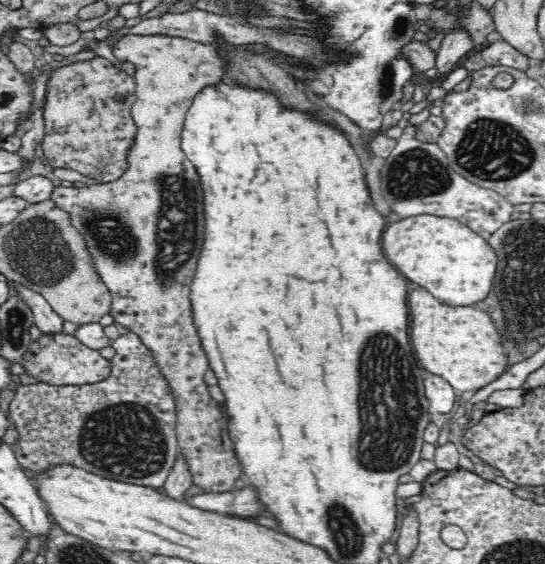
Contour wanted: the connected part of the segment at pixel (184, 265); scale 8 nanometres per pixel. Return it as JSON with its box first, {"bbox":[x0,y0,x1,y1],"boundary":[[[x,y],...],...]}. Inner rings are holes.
{"bbox":[50,34,242,493],"boundary":[[[160,34],[124,35],[124,37],[118,38],[115,41],[114,47],[112,47],[112,53],[119,61],[130,61],[135,67],[133,78],[135,79],[136,99],[131,107],[131,116],[138,131],[136,131],[136,137],[134,137],[134,145],[132,145],[132,149],[130,149],[128,153],[128,169],[126,169],[126,171],[122,173],[122,177],[119,177],[116,181],[86,185],[86,187],[83,188],[75,186],[56,186],[54,187],[54,191],[52,191],[52,195],[50,195],[50,200],[54,201],[54,204],[70,214],[71,225],[81,235],[84,235],[86,247],[88,247],[88,251],[90,251],[92,257],[94,257],[96,272],[98,272],[102,282],[107,286],[112,297],[112,305],[108,314],[113,316],[115,323],[122,324],[128,331],[134,332],[140,336],[142,342],[151,350],[156,364],[160,366],[162,376],[168,380],[168,385],[170,386],[170,390],[172,390],[172,396],[174,396],[174,403],[176,404],[176,435],[179,453],[184,454],[184,458],[186,458],[186,462],[188,462],[188,468],[190,468],[193,483],[203,488],[204,493],[228,492],[234,489],[234,482],[236,479],[242,477],[240,471],[241,467],[238,458],[236,458],[234,443],[232,443],[230,436],[228,436],[227,415],[221,403],[216,402],[216,400],[210,396],[208,386],[204,382],[204,373],[208,371],[209,360],[202,347],[202,340],[200,340],[200,336],[198,336],[198,332],[196,332],[196,326],[194,326],[192,304],[189,298],[198,264],[198,251],[202,251],[202,241],[204,241],[204,209],[202,209],[200,176],[194,164],[188,160],[188,156],[186,156],[181,148],[181,133],[188,108],[192,105],[194,96],[200,92],[202,88],[217,84],[222,81],[222,79],[225,79],[225,59],[223,59],[223,53],[221,53],[220,47],[215,45],[215,43],[203,44],[182,37],[170,37]],[[176,179],[178,179],[180,183],[184,183],[184,185],[180,185],[180,187],[184,187],[184,189],[174,189],[174,181],[176,181]]]}

